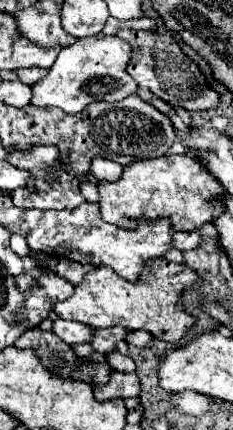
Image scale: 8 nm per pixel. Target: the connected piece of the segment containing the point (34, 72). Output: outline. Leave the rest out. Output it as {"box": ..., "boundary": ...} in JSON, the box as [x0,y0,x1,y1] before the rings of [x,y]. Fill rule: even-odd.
{"box":[16,67,48,85],"boundary":[[[30,67],[30,69],[18,69],[16,73],[18,73],[18,79],[20,79],[22,83],[34,85],[34,83],[36,83],[38,79],[42,79],[48,71],[46,71],[46,69],[34,69],[34,67]]]}

